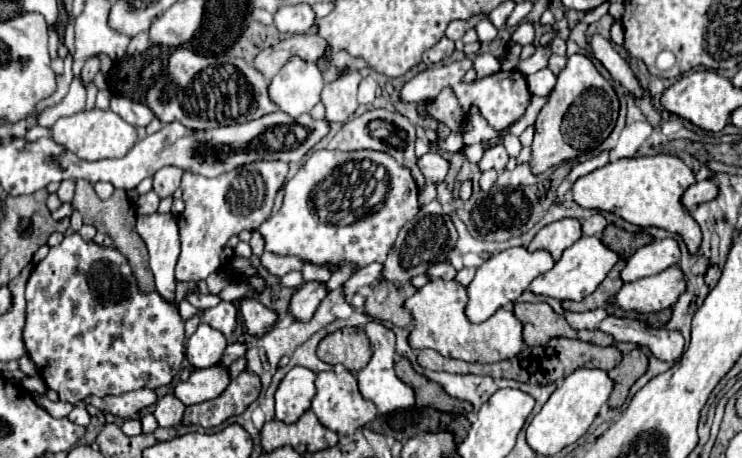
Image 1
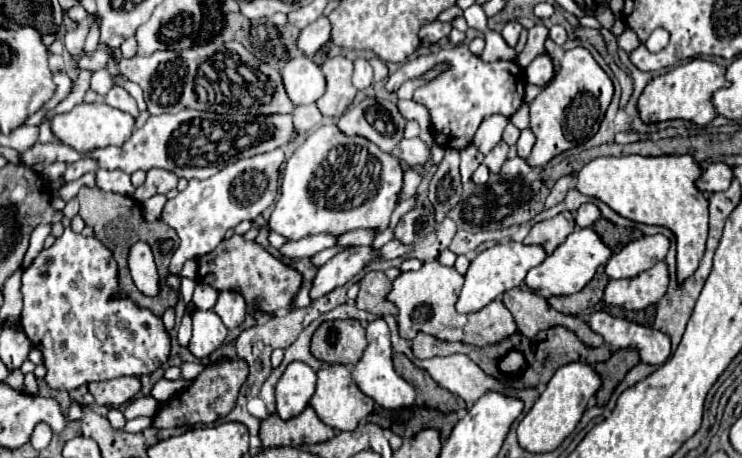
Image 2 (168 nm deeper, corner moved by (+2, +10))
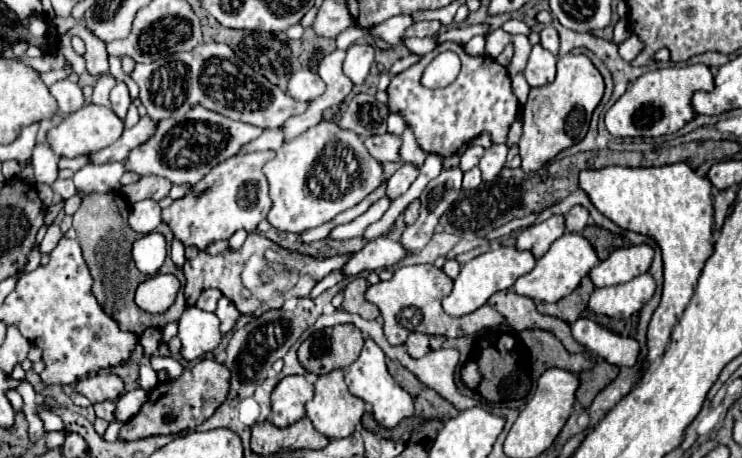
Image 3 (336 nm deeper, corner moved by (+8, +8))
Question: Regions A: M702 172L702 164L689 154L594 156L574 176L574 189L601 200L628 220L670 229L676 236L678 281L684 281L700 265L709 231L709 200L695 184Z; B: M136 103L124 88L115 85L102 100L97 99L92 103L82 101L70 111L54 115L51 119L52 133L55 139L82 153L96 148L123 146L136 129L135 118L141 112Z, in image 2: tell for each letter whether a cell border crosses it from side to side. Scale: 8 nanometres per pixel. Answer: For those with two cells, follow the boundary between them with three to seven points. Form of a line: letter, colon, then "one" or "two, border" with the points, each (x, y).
A: one
B: two, border (102, 100), (109, 105), (126, 111), (134, 119)

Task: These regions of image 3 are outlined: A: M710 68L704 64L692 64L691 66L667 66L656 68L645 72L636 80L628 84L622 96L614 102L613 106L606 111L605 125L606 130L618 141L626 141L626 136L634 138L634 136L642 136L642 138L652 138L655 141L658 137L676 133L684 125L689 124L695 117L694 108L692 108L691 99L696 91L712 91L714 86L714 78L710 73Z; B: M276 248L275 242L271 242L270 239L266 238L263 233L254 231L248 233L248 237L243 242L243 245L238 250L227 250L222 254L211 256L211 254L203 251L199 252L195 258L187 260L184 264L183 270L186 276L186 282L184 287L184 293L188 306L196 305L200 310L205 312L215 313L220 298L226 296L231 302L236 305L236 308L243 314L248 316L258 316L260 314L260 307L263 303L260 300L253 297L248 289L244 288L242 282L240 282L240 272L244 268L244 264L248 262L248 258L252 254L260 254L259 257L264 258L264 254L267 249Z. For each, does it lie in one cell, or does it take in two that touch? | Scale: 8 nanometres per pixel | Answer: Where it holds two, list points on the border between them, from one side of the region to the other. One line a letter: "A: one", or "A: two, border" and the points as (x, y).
A: one
B: two, border (223, 295), (216, 287), (204, 289), (199, 294), (196, 304)

